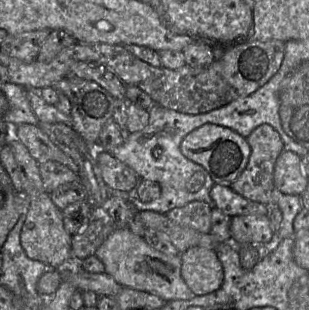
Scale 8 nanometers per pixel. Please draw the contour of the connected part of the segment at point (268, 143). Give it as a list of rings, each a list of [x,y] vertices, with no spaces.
[[[269,124],[258,126],[246,139],[251,147],[249,161],[230,187],[248,200],[268,205],[272,203],[274,167],[284,150],[283,141]]]

